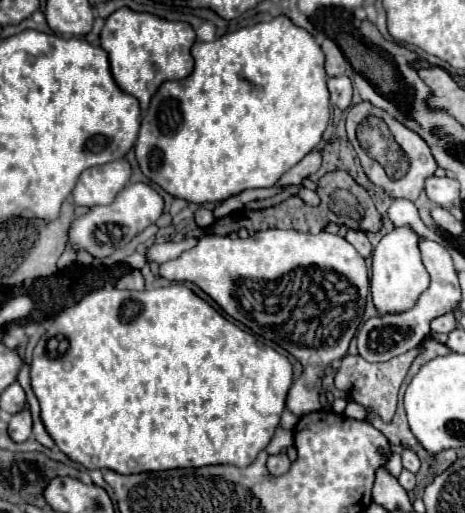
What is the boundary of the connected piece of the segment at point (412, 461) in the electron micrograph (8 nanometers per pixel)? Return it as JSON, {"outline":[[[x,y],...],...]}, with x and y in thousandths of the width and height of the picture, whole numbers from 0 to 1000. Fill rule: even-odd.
{"outline":[[[871,873],[871,877],[862,881],[862,889],[867,889],[867,912],[875,912],[875,916],[884,916],[884,920],[897,920],[897,916],[901,916],[901,893],[897,893],[897,885],[892,885],[888,877]]]}

